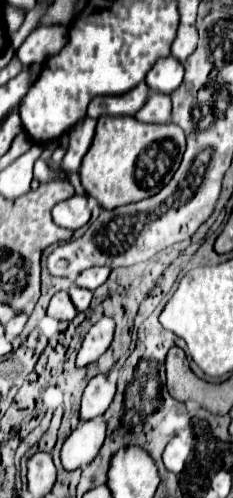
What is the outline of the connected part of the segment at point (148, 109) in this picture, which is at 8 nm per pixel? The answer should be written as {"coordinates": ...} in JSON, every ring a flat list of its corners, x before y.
{"coordinates":[[150,94,148,100,146,100,146,104,138,110,136,118,140,122,162,124,162,122,170,120,170,110,172,110,170,96,166,96,166,94]]}

